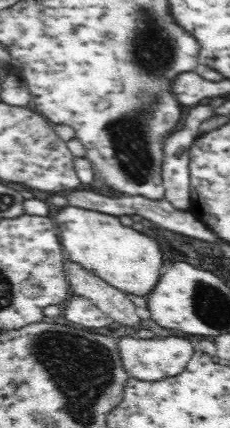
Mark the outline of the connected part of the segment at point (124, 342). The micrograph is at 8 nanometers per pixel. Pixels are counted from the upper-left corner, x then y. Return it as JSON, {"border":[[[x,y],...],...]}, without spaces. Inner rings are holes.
{"border":[[[123,337],[118,341],[119,352],[124,369],[131,378],[144,382],[162,380],[179,375],[187,369],[188,363],[195,354],[195,342],[183,337],[165,337],[165,339],[138,339],[136,337]]]}

